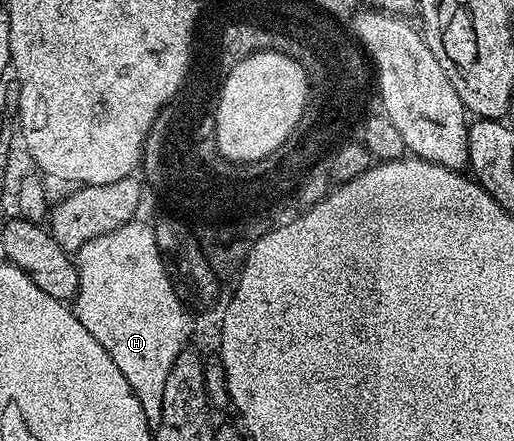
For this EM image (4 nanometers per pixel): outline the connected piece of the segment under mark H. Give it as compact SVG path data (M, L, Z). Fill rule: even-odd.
M145 220L127 221L104 235L96 235L96 239L88 239L84 247L76 250L76 264L78 295L72 302L74 312L128 379L136 399L140 399L140 407L144 407L146 422L158 421L158 405L162 405L164 399L168 373L182 350L187 348L185 337L189 324L176 300L174 288L167 282L168 275L164 275L155 226Z

